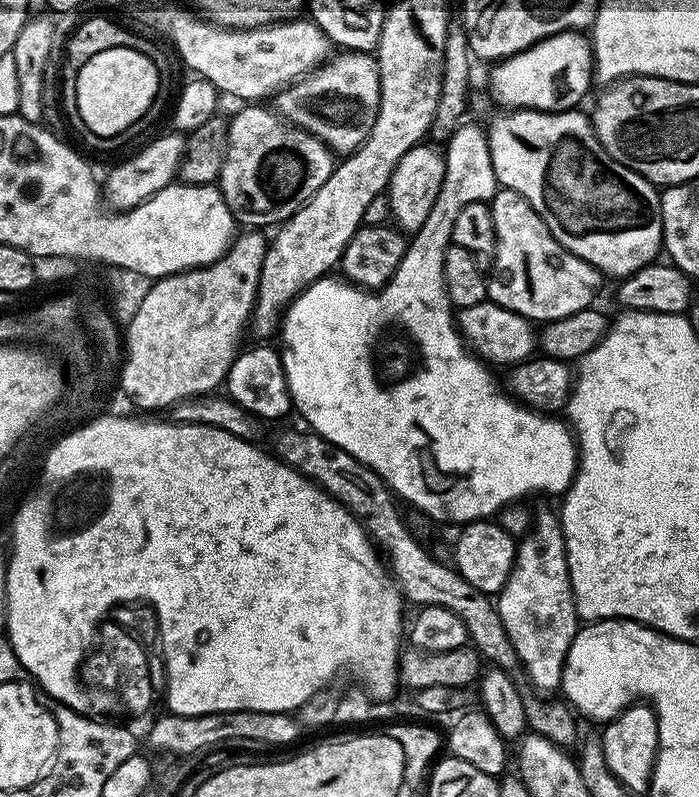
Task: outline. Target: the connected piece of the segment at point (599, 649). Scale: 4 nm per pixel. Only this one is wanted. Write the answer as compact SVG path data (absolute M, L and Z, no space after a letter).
M598 620L577 627L560 679L563 699L580 716L589 716L599 722L612 720L631 704L647 702L656 711L658 738L661 740L664 736L664 712L672 708L672 656L656 656L656 644L676 644L678 641L678 638L668 636L657 628L650 628L647 624L639 624L637 620Z

